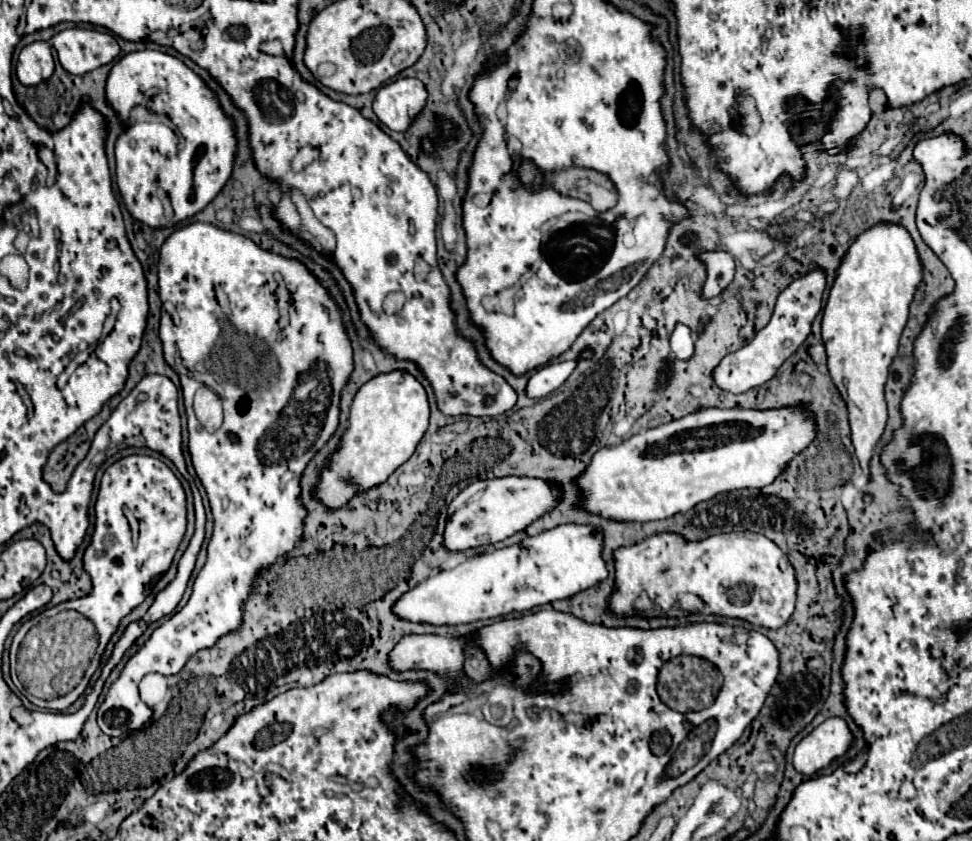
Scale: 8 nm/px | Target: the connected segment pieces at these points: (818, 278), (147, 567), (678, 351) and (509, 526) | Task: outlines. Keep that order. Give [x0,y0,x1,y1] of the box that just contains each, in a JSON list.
[[713,267,827,393],[27,455,187,711],[671,323,693,359],[443,477,559,551]]

